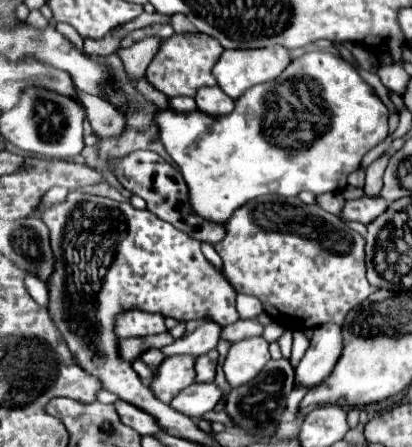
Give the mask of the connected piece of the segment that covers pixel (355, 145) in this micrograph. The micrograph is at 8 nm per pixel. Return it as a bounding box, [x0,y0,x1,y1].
[155,52,389,222]

